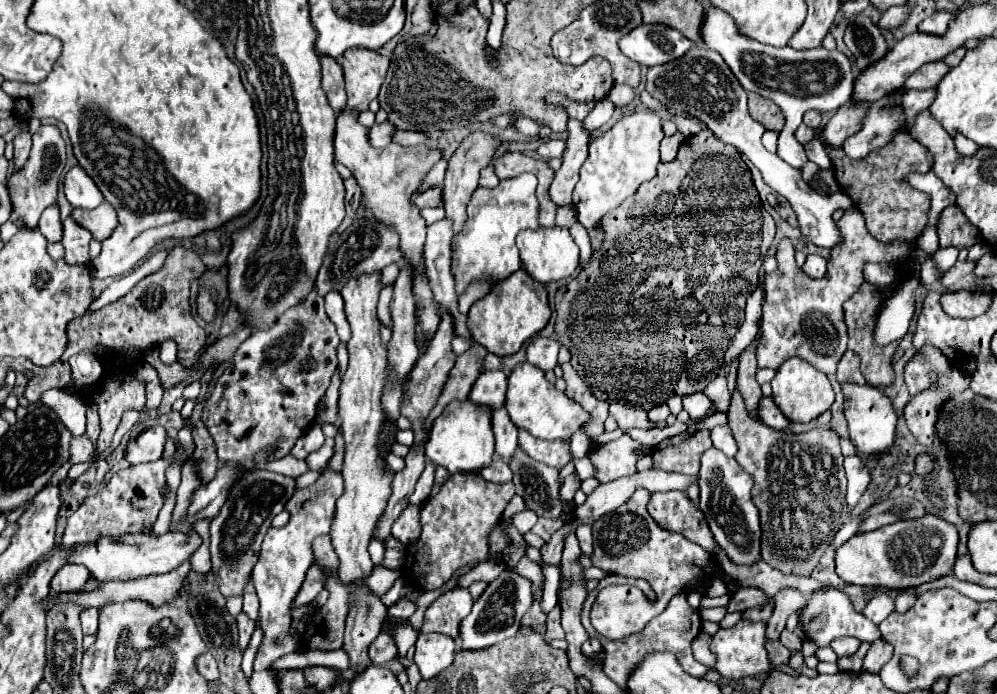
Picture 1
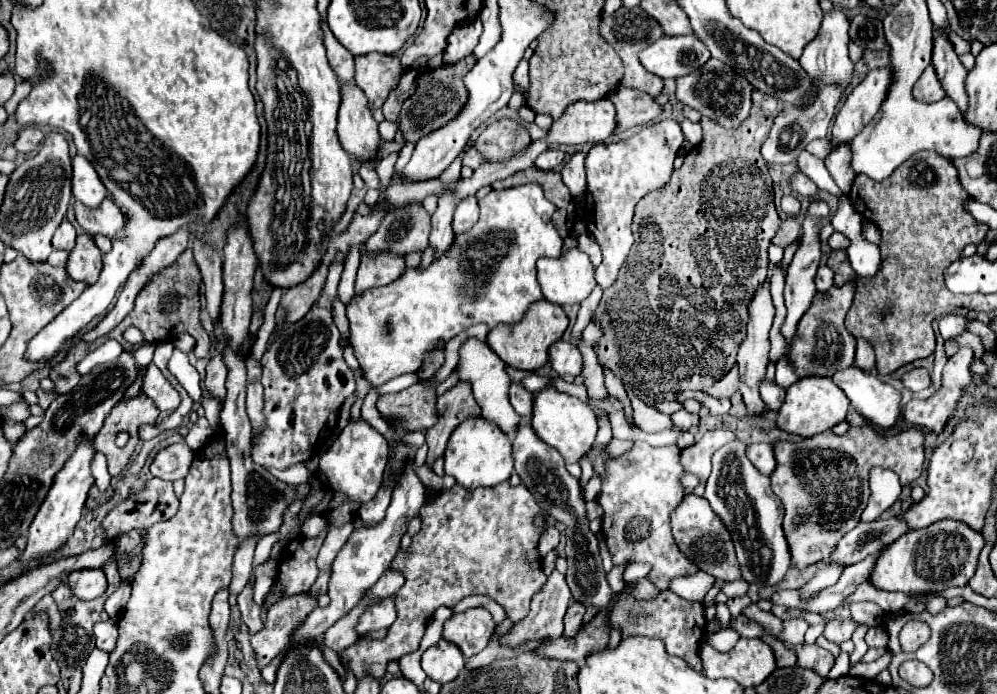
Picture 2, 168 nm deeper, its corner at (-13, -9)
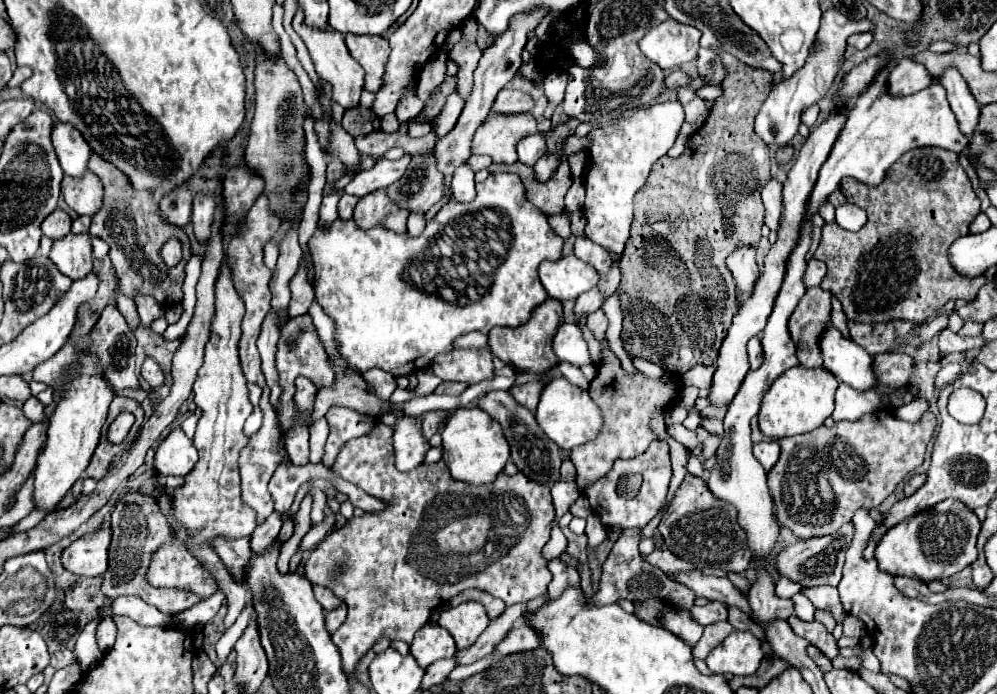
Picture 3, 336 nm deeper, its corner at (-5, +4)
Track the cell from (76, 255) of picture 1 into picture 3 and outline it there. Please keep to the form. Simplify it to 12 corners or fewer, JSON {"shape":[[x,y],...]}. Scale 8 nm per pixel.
{"shape":[[87,233],[53,243],[49,259],[69,279],[91,273]]}

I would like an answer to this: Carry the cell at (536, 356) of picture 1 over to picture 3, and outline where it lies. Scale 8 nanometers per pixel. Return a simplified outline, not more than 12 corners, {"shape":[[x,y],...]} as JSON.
{"shape":[[563,323],[553,339],[559,361],[591,365],[581,329]]}

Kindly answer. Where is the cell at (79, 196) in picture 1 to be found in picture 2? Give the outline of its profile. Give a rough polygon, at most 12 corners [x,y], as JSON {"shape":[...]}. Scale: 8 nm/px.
{"shape":[[83,156],[73,158],[73,196],[87,208],[107,198]]}

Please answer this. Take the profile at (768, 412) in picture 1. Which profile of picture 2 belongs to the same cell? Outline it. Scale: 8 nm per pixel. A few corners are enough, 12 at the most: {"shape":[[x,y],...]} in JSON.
{"shape":[[763,380],[761,400],[775,414],[785,400],[785,388]]}

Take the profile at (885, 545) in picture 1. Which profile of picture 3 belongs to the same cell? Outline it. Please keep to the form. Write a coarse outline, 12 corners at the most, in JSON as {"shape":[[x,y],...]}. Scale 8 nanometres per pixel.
{"shape":[[941,501],[875,549],[893,577],[947,579],[977,559],[981,521]]}

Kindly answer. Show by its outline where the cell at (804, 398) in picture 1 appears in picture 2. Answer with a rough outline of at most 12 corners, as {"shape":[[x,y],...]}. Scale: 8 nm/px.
{"shape":[[805,376],[787,388],[777,426],[811,438],[847,416],[831,378]]}

